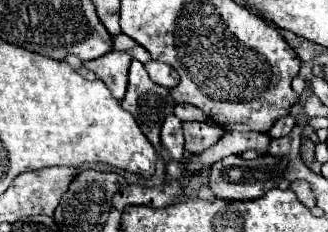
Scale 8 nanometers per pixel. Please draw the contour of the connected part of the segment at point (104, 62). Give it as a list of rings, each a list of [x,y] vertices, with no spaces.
[[[113,50],[95,60],[83,62],[83,66],[93,70],[99,76],[99,80],[103,80],[107,84],[107,88],[111,90],[111,94],[117,100],[121,100],[127,92],[129,64],[131,64],[131,56],[127,52],[119,52],[119,50]]]

